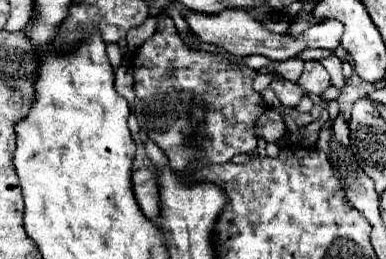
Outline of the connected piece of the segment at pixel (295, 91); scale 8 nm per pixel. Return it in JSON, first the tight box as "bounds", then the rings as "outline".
{"bounds":[271,80,303,106],"outline":[[[273,80],[271,90],[281,100],[283,106],[295,106],[303,98],[303,90],[295,82],[289,82],[289,80]]]}

